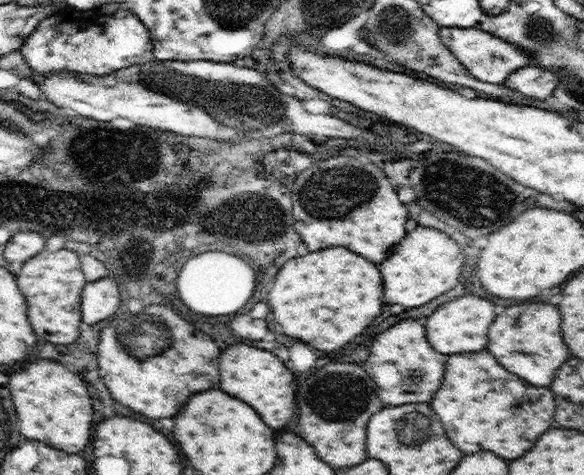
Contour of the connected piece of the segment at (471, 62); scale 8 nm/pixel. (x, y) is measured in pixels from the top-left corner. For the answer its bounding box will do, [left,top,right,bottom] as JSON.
[439,27,532,84]

